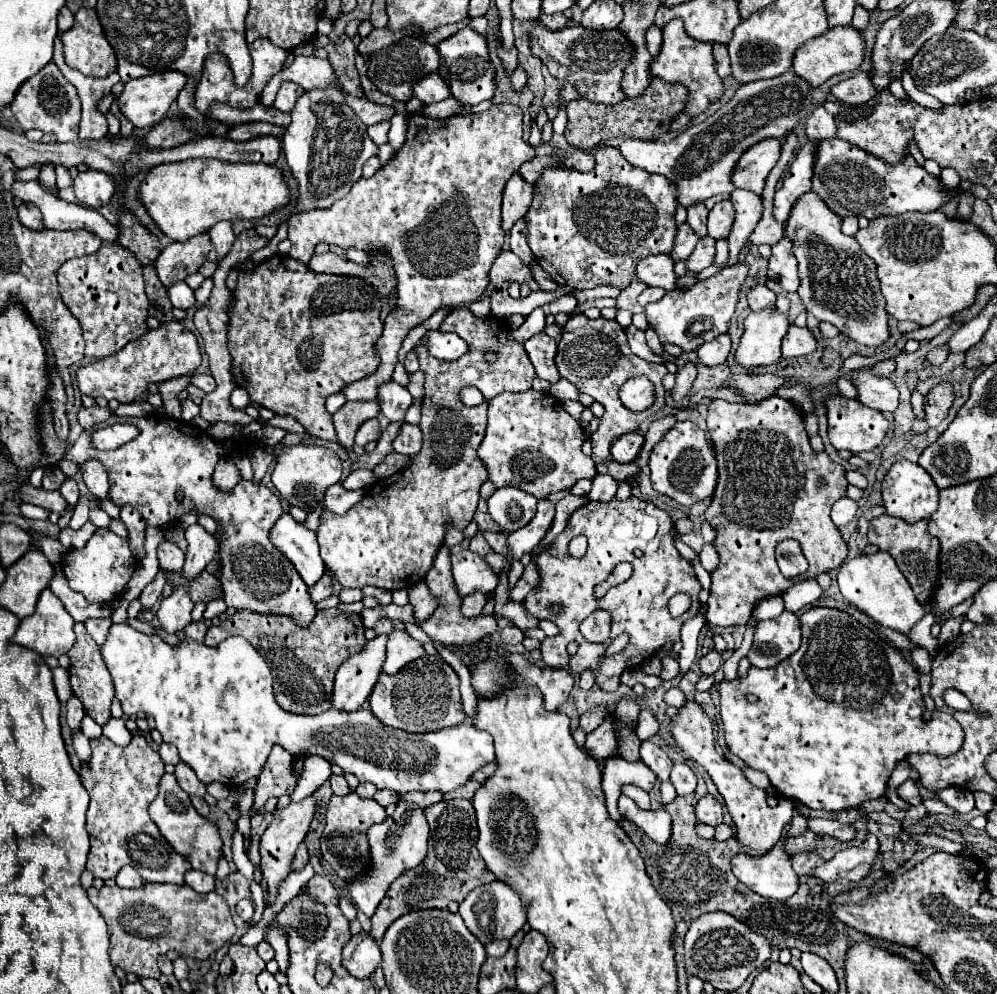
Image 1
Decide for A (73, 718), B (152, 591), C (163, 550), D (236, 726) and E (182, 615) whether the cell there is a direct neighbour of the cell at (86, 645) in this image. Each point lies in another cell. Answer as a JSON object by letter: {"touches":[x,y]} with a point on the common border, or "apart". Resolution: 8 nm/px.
{"A":{"touches":[80,702]},"B":"apart","C":"apart","D":{"touches":[108,671]},"E":"apart"}

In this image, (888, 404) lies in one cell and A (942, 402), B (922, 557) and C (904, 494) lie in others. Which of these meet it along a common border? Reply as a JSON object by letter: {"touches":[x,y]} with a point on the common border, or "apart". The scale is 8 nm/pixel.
{"A":"apart","B":"apart","C":"apart"}

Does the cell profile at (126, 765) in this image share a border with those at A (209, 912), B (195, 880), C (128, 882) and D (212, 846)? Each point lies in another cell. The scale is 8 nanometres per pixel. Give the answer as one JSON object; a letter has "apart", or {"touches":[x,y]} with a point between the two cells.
{"A":{"touches":[164,882]},"B":{"touches":[184,874]},"C":{"touches":[132,868]},"D":{"touches":[158,828]}}

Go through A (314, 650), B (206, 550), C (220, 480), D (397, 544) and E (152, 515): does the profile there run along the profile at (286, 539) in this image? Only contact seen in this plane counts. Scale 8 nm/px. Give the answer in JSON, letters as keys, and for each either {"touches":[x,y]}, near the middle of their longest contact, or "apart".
{"A":"apart","B":"apart","C":"apart","D":{"touches":[320,553]},"E":{"touches":[283,554]}}

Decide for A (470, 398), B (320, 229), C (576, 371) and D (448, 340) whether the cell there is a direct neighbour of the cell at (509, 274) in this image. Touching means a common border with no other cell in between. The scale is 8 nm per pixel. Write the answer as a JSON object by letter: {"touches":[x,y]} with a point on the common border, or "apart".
{"A":"apart","B":{"touches":[490,268]},"C":"apart","D":"apart"}

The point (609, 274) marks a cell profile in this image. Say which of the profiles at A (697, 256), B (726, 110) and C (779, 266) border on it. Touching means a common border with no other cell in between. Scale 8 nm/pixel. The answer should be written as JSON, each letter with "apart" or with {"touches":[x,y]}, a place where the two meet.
{"A":"apart","B":{"touches":[651,172]},"C":"apart"}

